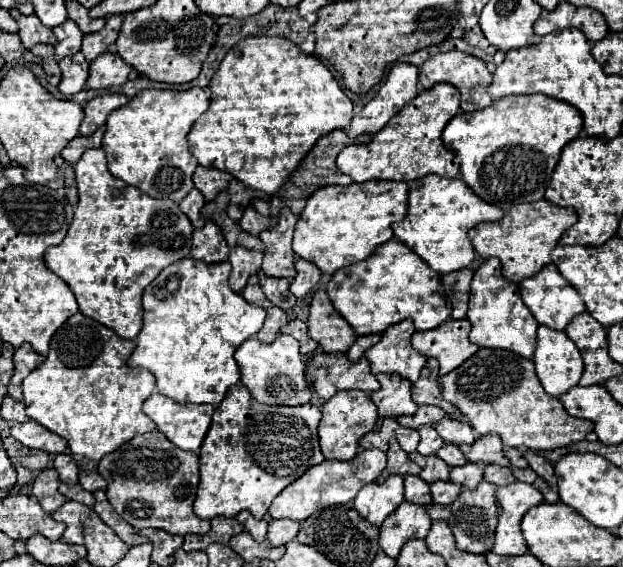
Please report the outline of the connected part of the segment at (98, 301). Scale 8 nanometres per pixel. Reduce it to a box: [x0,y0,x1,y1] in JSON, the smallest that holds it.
[44,149,194,339]

